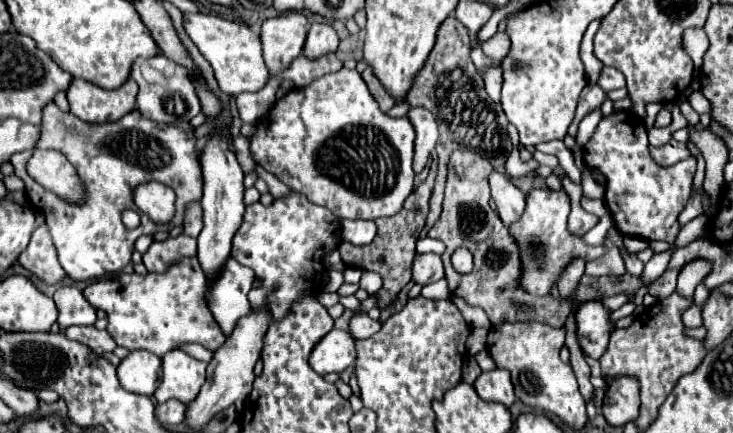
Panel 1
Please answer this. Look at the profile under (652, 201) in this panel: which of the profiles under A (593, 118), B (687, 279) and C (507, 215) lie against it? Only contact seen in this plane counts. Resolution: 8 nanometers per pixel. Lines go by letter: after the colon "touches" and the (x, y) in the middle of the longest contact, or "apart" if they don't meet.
A: touches (594, 132)
B: apart
C: apart

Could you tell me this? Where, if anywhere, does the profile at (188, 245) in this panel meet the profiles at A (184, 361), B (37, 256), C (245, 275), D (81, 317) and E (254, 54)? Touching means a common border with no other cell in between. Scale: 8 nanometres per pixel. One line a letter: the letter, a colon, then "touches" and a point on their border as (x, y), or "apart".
A: apart
B: apart
C: apart
D: apart
E: apart

